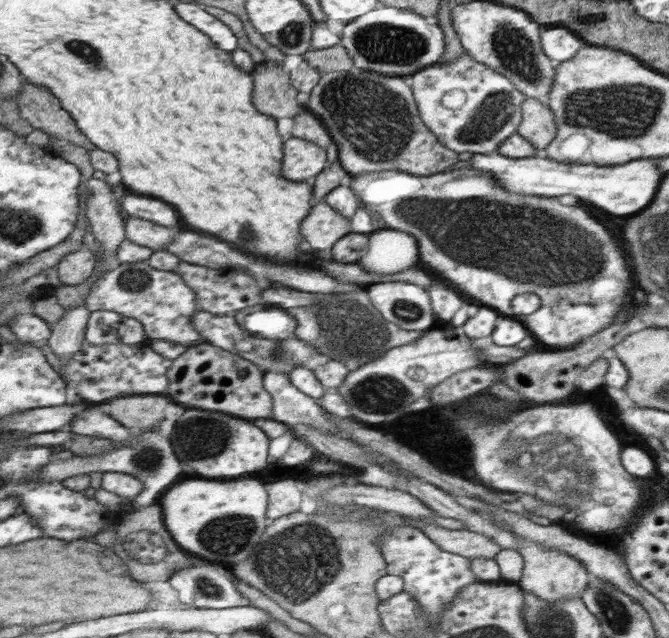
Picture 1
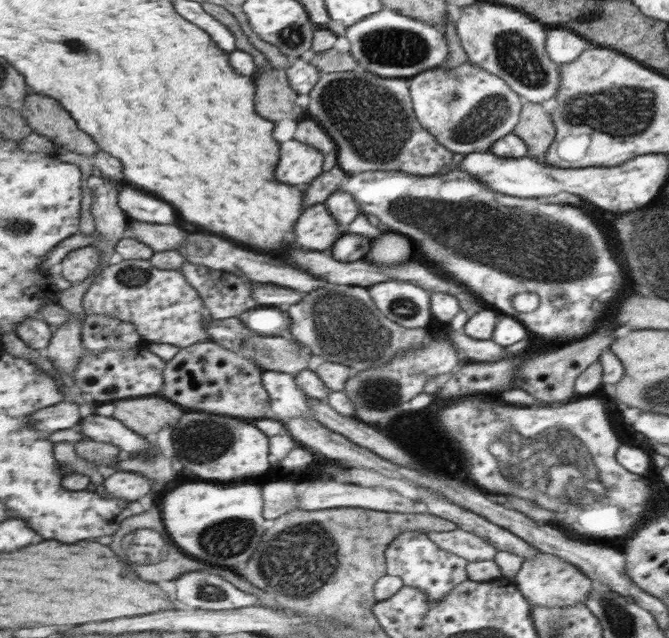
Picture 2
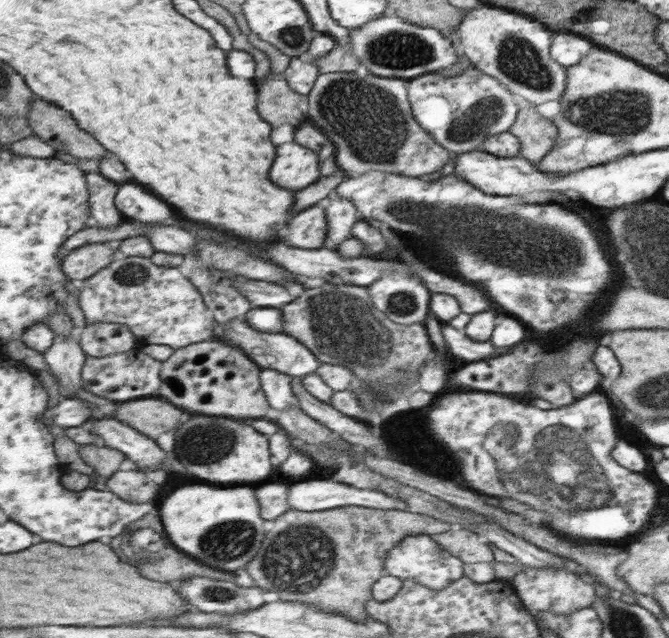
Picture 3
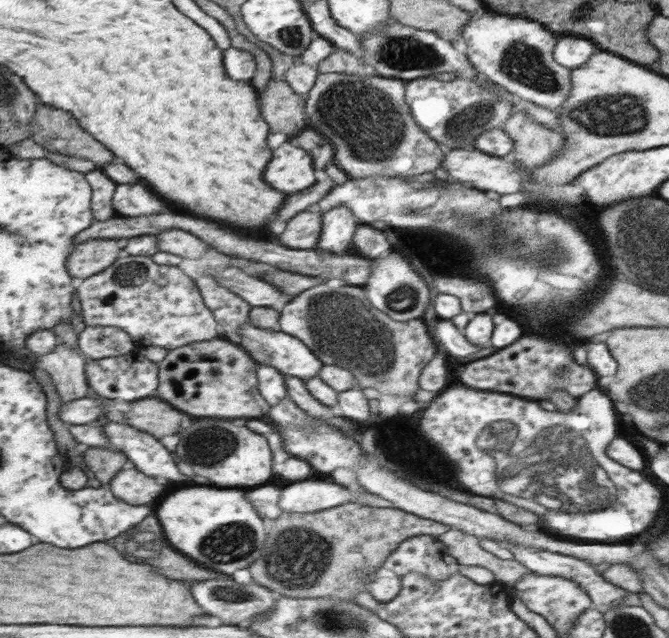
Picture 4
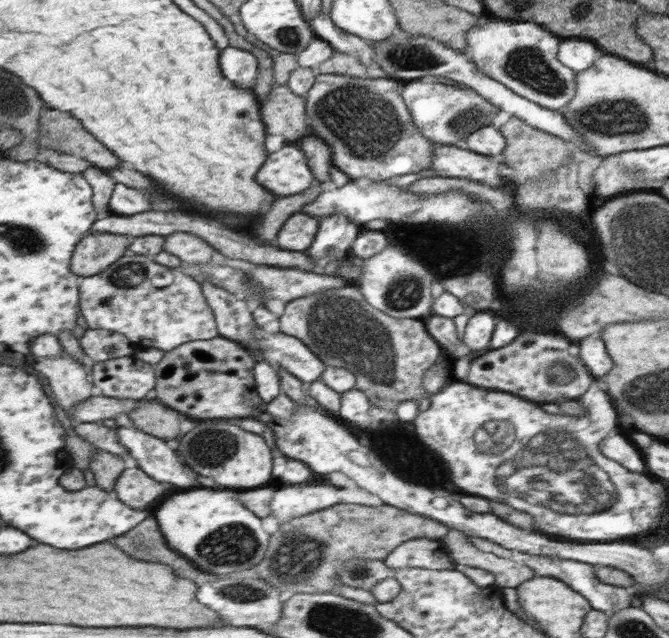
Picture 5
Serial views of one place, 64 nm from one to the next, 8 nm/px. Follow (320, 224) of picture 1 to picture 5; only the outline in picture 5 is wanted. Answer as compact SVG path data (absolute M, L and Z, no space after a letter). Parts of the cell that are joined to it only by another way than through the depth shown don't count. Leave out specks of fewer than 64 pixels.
M294 213L282 225L274 245L281 250L306 252L319 232L319 222L306 214Z

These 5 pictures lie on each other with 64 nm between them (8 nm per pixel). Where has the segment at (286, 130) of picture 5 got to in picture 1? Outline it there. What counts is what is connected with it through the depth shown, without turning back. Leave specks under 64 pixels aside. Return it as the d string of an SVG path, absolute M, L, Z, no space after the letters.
M264 61L256 66L252 71L252 76L255 76L255 102L256 108L260 108L260 112L276 116L280 114L280 118L293 118L300 114L302 106L296 102L296 88L290 86L290 78L288 74L284 74L282 66L275 61Z

